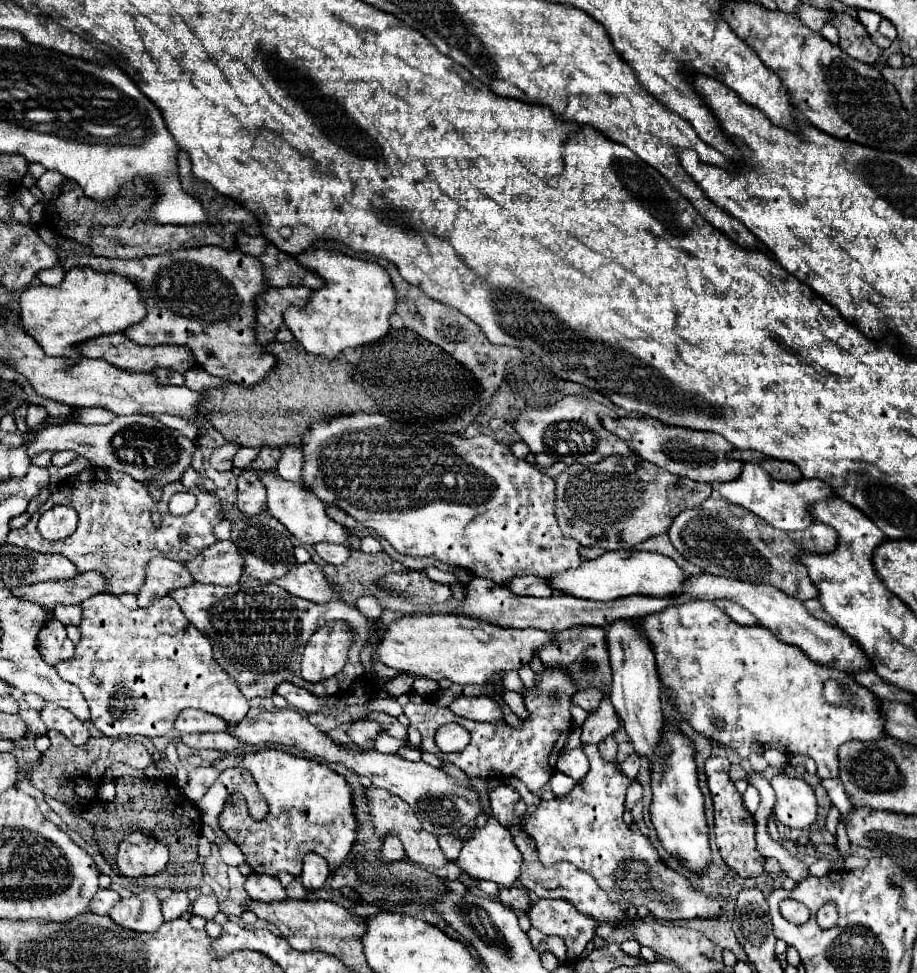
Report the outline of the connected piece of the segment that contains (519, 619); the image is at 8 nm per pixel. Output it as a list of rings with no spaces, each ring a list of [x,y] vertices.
[[[473,578],[473,582],[467,584],[467,596],[463,598],[461,606],[453,614],[477,618],[495,626],[503,628],[539,628],[539,630],[553,630],[561,632],[571,626],[599,626],[607,628],[615,620],[623,618],[641,618],[653,612],[661,612],[667,608],[669,602],[661,602],[657,598],[641,598],[641,596],[629,596],[629,598],[617,598],[613,602],[593,602],[573,596],[551,596],[551,598],[531,598],[531,596],[519,596],[509,592],[509,588],[495,584],[487,578]]]

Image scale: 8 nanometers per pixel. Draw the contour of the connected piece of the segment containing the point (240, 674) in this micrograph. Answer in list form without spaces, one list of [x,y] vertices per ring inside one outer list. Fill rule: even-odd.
[[[241,582],[235,586],[211,586],[211,584],[193,584],[187,588],[177,588],[169,596],[181,606],[181,612],[189,622],[193,622],[211,642],[215,660],[219,666],[233,678],[237,688],[245,698],[253,696],[273,696],[281,682],[291,682],[311,690],[313,694],[345,694],[357,680],[389,682],[401,672],[381,664],[375,654],[377,644],[381,642],[387,626],[403,618],[401,612],[383,610],[379,620],[367,620],[357,608],[337,600],[327,604],[305,602],[281,590],[279,586],[265,586],[263,582]],[[331,620],[347,620],[355,630],[355,644],[349,650],[349,662],[341,674],[323,680],[323,682],[305,682],[301,678],[301,656],[311,638],[311,634]],[[365,646],[371,646],[371,670],[365,670],[359,654]]]

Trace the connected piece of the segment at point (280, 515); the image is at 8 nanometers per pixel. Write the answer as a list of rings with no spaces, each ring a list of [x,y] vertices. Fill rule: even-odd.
[[[261,474],[261,478],[267,488],[269,514],[275,516],[301,544],[315,546],[319,542],[331,542],[331,544],[349,546],[351,532],[327,516],[325,502],[321,502],[315,494],[305,494],[305,490],[301,490],[299,486],[293,486],[293,482],[285,482],[277,474]]]

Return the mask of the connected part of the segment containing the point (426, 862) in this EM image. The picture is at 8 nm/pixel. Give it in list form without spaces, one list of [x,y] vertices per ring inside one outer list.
[[[367,788],[367,800],[369,800],[369,812],[373,816],[373,824],[375,824],[377,832],[383,834],[383,836],[387,836],[391,832],[397,832],[401,842],[403,842],[405,854],[411,862],[417,862],[417,864],[421,864],[425,868],[431,868],[431,870],[443,868],[443,866],[449,864],[447,856],[443,854],[443,850],[437,842],[437,836],[421,828],[421,822],[417,820],[417,816],[413,814],[411,806],[405,800],[393,796],[393,794],[387,794],[387,790],[379,790],[379,788]]]

